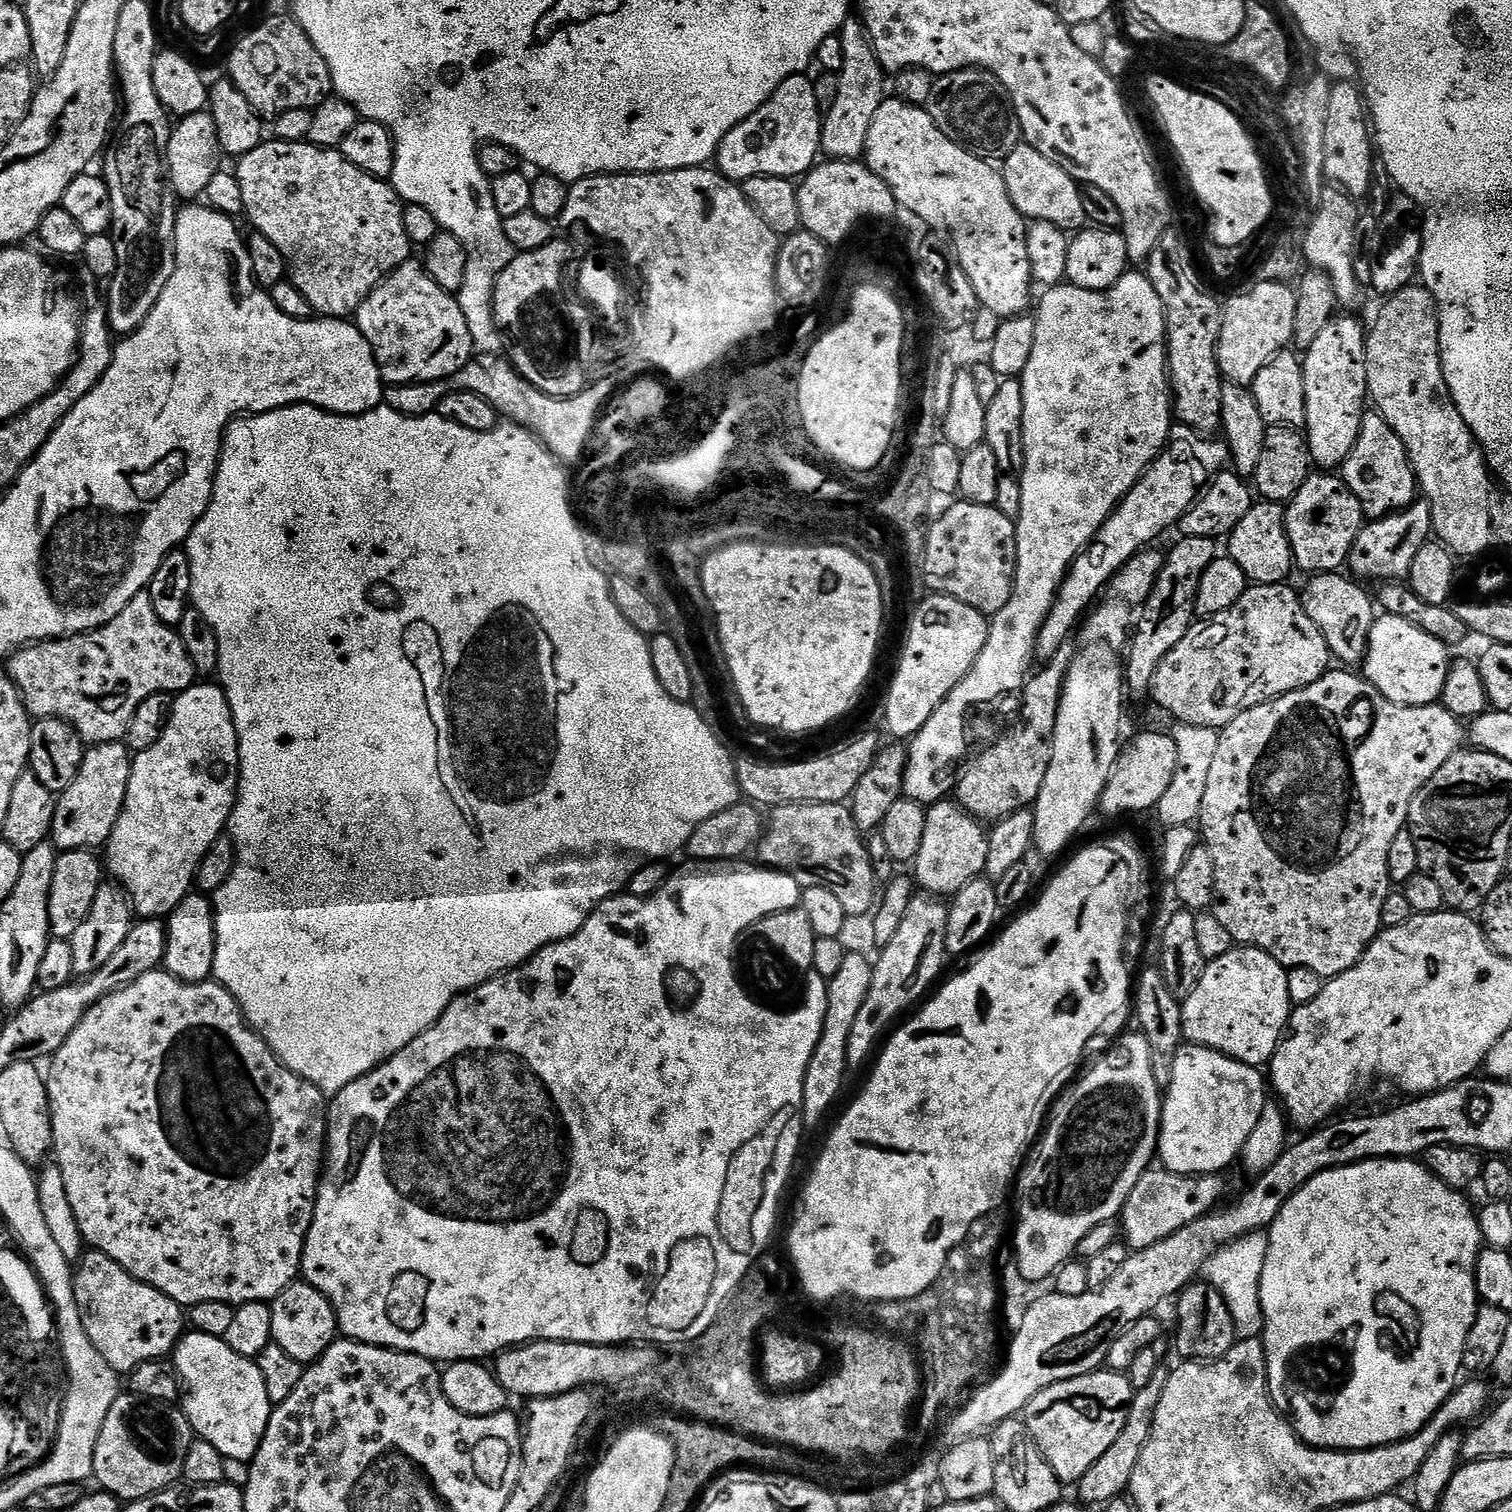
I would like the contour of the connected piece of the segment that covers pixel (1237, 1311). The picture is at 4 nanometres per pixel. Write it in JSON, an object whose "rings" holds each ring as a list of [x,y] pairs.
{"rings":[[[1251,1232],[1249,1236],[1243,1236],[1232,1244],[1225,1244],[1223,1248],[1216,1249],[1202,1269],[1203,1279],[1213,1284],[1218,1294],[1222,1294],[1234,1318],[1236,1335],[1244,1342],[1255,1341],[1264,1330],[1260,1283],[1262,1282],[1262,1266],[1266,1266],[1267,1253],[1267,1235],[1264,1232]]]}

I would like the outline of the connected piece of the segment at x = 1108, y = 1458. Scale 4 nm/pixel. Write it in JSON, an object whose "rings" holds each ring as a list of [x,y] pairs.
{"rings":[[[1167,1367],[1156,1368],[1150,1382],[1146,1382],[1146,1386],[1135,1389],[1132,1405],[1126,1414],[1126,1426],[1122,1426],[1122,1434],[1118,1434],[1118,1438],[1114,1438],[1110,1450],[1106,1450],[1106,1454],[1102,1454],[1102,1458],[1098,1458],[1098,1462],[1094,1462],[1094,1466],[1090,1466],[1090,1470],[1086,1470],[1086,1474],[1082,1474],[1082,1478],[1078,1482],[1081,1496],[1079,1499],[1085,1505],[1103,1506],[1110,1500],[1121,1499],[1128,1492],[1128,1483],[1136,1472],[1138,1458],[1152,1433],[1154,1410],[1160,1408],[1162,1390],[1168,1384],[1168,1373]]]}

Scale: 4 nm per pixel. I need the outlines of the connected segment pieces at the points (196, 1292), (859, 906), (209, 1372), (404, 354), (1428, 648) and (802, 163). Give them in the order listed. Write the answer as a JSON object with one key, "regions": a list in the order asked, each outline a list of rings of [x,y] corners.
{"regions":[[[[157,970],[150,974],[142,974],[130,986],[120,988],[114,994],[102,998],[74,1026],[74,1034],[62,1042],[62,1046],[50,1058],[46,1068],[46,1079],[48,1081],[48,1101],[50,1102],[50,1114],[52,1115],[52,1144],[54,1147],[54,1162],[62,1170],[62,1182],[66,1182],[66,1198],[70,1198],[70,1206],[74,1206],[74,1218],[78,1218],[78,1230],[84,1236],[85,1245],[89,1249],[106,1254],[118,1266],[122,1266],[134,1278],[154,1286],[162,1294],[166,1294],[181,1306],[191,1306],[198,1302],[226,1302],[233,1306],[258,1302],[263,1304],[276,1299],[286,1286],[297,1283],[301,1275],[300,1263],[304,1253],[304,1243],[308,1237],[308,1231],[312,1225],[312,1219],[316,1213],[316,1194],[320,1191],[322,1169],[326,1163],[326,1145],[328,1143],[328,1106],[326,1093],[318,1090],[310,1082],[303,1080],[298,1074],[294,1074],[280,1061],[270,1050],[270,1046],[257,1032],[249,1026],[244,1018],[244,1011],[238,1006],[238,1002],[222,985],[215,982],[202,984],[187,984],[178,978],[174,978],[166,970]]],[[[847,803],[782,804],[773,807],[771,812],[772,817],[767,817],[764,835],[760,837],[758,845],[759,863],[765,868],[790,874],[790,878],[799,882],[801,889],[826,886],[826,890],[834,890],[834,894],[838,894],[850,918],[864,915],[867,917],[878,900],[878,881],[868,857],[865,837],[856,828],[851,807]]],[[[192,1330],[181,1336],[176,1345],[174,1367],[182,1385],[182,1407],[193,1433],[199,1439],[210,1442],[210,1446],[214,1446],[225,1461],[237,1460],[241,1466],[247,1465],[256,1456],[274,1407],[266,1394],[266,1382],[255,1359],[238,1354],[221,1337]]],[[[409,258],[384,277],[354,313],[354,323],[370,342],[385,385],[444,382],[462,371],[474,356],[470,326],[459,299],[442,290],[416,258]]],[[[1380,614],[1375,617],[1370,630],[1368,649],[1362,661],[1362,675],[1395,704],[1435,704],[1442,694],[1442,686],[1446,686],[1450,663],[1448,652],[1449,645],[1438,642],[1438,638],[1434,638],[1434,634],[1426,634],[1426,630],[1418,630],[1418,626],[1406,622],[1406,618]]],[[[804,74],[786,78],[763,106],[722,138],[714,157],[720,175],[733,182],[743,182],[759,176],[800,178],[811,170],[821,155],[822,113],[818,98],[814,98],[814,83],[808,78]]]]}

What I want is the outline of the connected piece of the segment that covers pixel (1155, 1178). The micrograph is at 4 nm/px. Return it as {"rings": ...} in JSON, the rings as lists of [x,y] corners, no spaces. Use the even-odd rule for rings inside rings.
{"rings":[[[1149,1170],[1138,1178],[1138,1186],[1130,1190],[1130,1198],[1126,1198],[1124,1210],[1118,1217],[1123,1243],[1129,1249],[1149,1248],[1162,1242],[1162,1238],[1170,1238],[1170,1234],[1182,1230],[1182,1226],[1190,1226],[1190,1222],[1207,1216],[1224,1196],[1223,1175],[1179,1176],[1167,1170],[1159,1171]]]}

